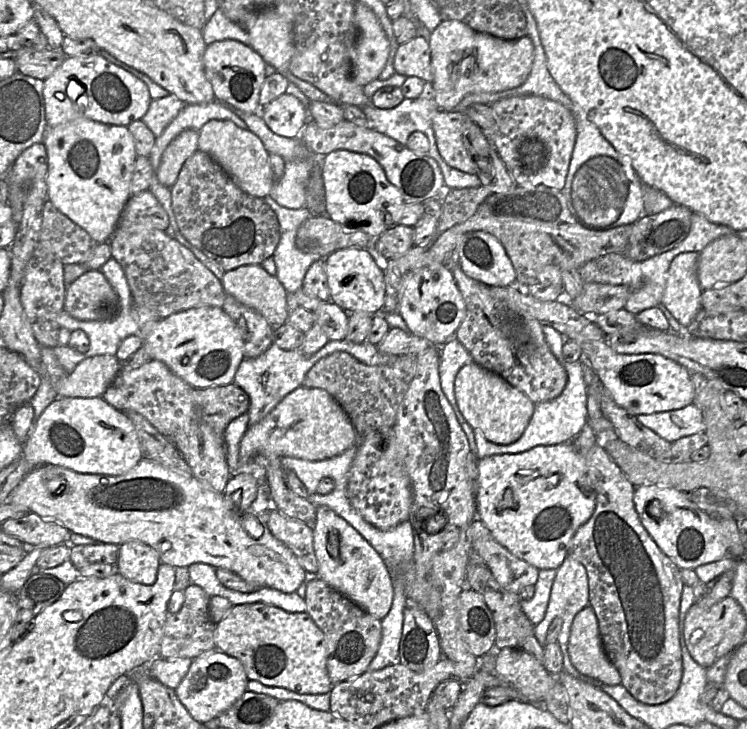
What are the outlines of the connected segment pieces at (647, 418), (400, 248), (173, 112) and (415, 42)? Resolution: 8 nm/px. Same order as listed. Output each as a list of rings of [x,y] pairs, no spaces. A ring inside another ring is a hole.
[[[691,403],[681,409],[638,415],[636,419],[667,442],[697,433],[705,433],[701,410]]]
[[[396,224],[383,232],[374,241],[374,249],[383,260],[400,256],[413,245],[413,227]]]
[[[172,94],[152,99],[141,120],[157,138],[185,105],[183,101]]]
[[[416,35],[398,47],[394,59],[395,72],[405,76],[417,76],[424,81],[433,82],[429,41]]]

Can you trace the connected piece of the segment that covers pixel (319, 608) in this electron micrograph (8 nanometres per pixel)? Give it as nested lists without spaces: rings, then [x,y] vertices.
[[[317,577],[308,583],[304,597],[306,612],[324,633],[327,644],[327,671],[333,684],[350,680],[367,671],[382,636],[381,620]]]

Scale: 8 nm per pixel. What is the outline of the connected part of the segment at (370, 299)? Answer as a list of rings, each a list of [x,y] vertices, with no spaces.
[[[345,248],[337,250],[324,259],[330,301],[347,313],[366,312],[370,315],[384,308],[387,278],[380,261],[375,261],[368,250]]]

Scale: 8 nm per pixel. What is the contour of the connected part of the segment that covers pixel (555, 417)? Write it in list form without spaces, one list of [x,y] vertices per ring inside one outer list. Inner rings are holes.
[[[580,361],[561,362],[567,372],[567,384],[563,392],[555,399],[535,404],[533,415],[522,436],[511,444],[495,444],[488,441],[479,429],[473,429],[476,443],[476,457],[482,459],[491,455],[514,454],[527,451],[541,445],[555,445],[572,442],[587,423],[588,390]]]

